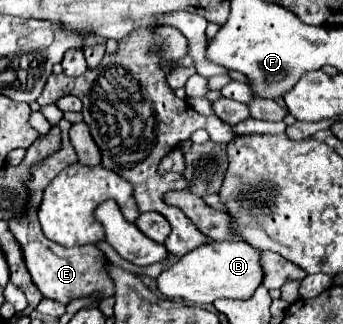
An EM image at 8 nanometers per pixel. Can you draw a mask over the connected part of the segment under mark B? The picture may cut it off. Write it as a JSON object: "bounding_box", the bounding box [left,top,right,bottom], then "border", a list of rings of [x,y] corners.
{"bounding_box":[158,241,262,305],"border":[[[220,241],[220,243],[206,243],[174,265],[164,269],[158,277],[158,289],[168,299],[184,299],[198,305],[214,303],[216,299],[246,299],[252,297],[254,289],[262,285],[262,265],[260,265],[260,251],[250,247],[244,241]]]}

